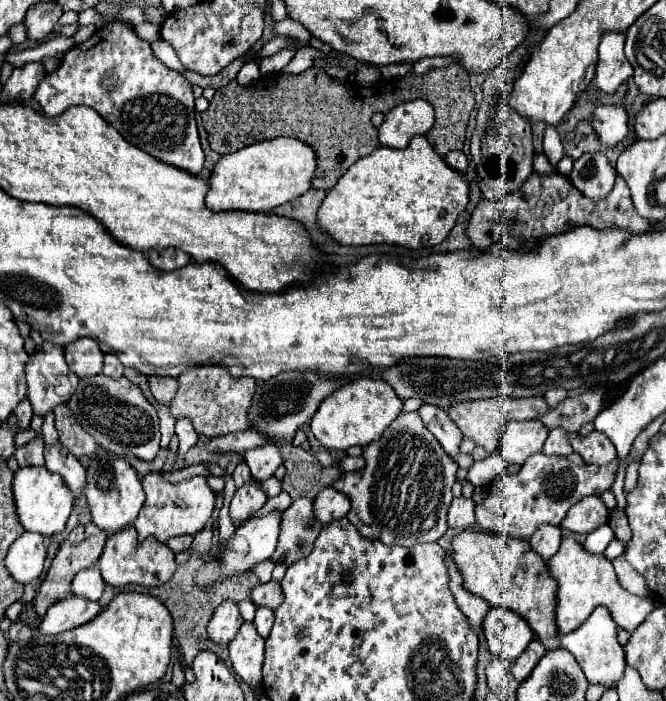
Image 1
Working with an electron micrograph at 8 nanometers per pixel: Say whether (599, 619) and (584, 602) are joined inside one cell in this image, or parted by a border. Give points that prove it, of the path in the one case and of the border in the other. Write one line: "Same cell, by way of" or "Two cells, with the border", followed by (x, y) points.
Two cells, with the border (561, 636), (579, 628), (580, 624), (583, 624), (584, 620), (587, 620), (588, 616), (597, 607), (606, 607), (610, 611), (617, 627)

